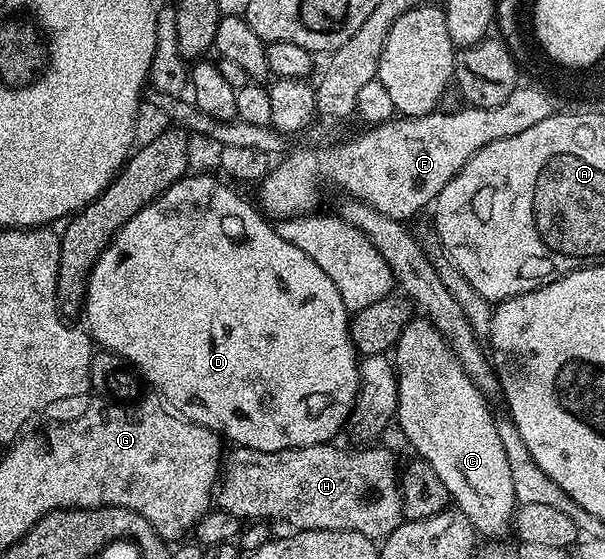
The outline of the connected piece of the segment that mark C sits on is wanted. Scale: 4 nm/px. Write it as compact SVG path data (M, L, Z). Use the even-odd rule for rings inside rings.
M415 316L406 328L399 335L399 341L393 347L393 361L395 363L395 376L399 379L399 409L397 411L397 426L403 429L403 434L407 437L407 442L416 450L418 457L422 459L426 465L433 468L433 472L437 472L437 476L441 480L441 484L445 484L447 491L451 493L451 502L465 516L469 516L469 520L473 524L476 535L482 536L487 540L503 540L506 534L510 535L513 530L515 520L515 493L513 492L513 476L509 476L509 460L505 457L505 448L501 444L501 432L497 432L496 415L491 415L488 399L484 398L483 393L475 387L473 380L469 380L469 376L465 372L465 368L461 368L461 364L454 351L451 350L451 343L443 338L441 332L437 330L434 324L426 317Z

